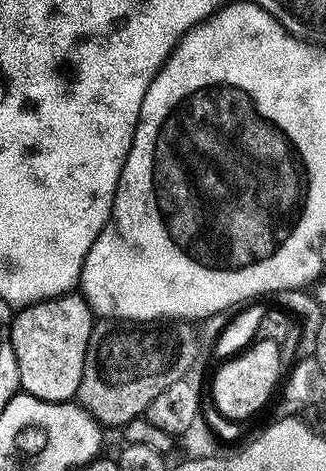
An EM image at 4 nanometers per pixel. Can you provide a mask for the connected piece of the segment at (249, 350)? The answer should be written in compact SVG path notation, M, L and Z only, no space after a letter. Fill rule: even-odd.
M271 340L254 341L240 354L222 361L218 366L221 367L213 374L213 393L211 393L213 406L223 416L236 420L244 420L243 418L259 413L268 404L273 389L278 389L283 378L279 348Z

